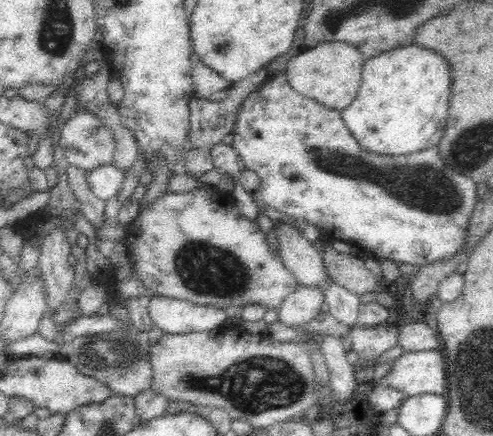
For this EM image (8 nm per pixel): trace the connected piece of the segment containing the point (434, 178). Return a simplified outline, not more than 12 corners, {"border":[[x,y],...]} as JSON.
{"border":[[267,76],[231,147],[260,202],[358,255],[465,244],[471,178],[437,148],[361,149],[341,111]]}

